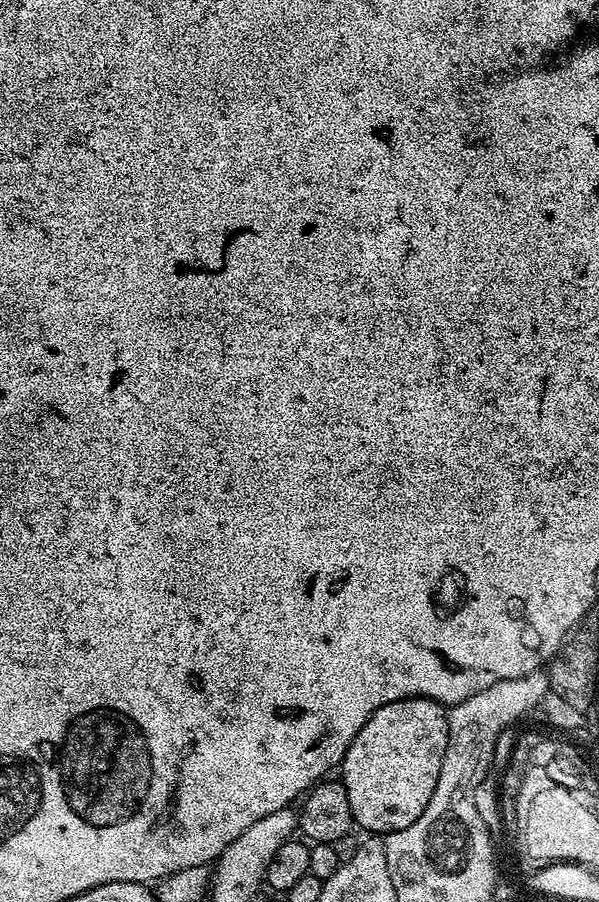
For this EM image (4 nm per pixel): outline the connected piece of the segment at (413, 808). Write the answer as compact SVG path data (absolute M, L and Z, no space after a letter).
M415 696L409 700L399 700L393 704L382 706L358 730L354 742L350 742L350 750L346 750L342 765L342 782L346 786L346 794L350 798L350 810L353 821L360 824L368 834L387 834L406 830L414 822L418 822L418 814L426 810L430 798L438 786L438 774L444 768L446 746L448 745L448 712L445 705L437 700L427 700Z

